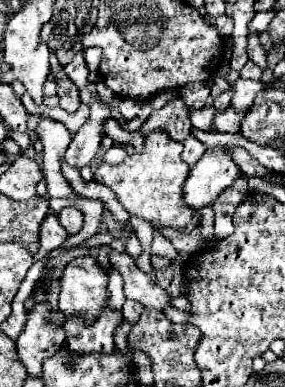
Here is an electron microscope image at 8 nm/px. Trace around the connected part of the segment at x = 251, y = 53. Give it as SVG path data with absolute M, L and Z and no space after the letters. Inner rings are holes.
M256 32L248 36L248 58L250 58L256 66L260 66L260 68L264 68L264 66L266 66L266 54L264 54L264 50L262 50L260 42L258 42Z

